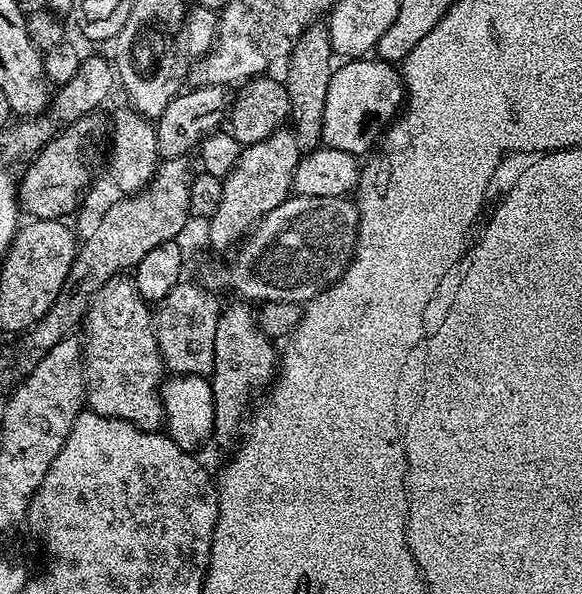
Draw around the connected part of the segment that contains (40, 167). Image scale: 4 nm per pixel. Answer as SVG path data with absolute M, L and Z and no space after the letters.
M99 114L80 116L71 121L30 161L23 180L17 184L17 199L22 211L36 220L58 220L67 218L76 211L80 199L88 187L87 155L91 152L95 140L105 136L105 120Z

